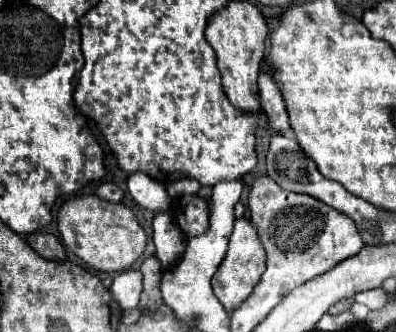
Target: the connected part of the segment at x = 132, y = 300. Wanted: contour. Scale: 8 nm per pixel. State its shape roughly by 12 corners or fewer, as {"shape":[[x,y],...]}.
{"shape":[[126,269],[114,277],[110,293],[122,309],[136,309],[142,273]]}

